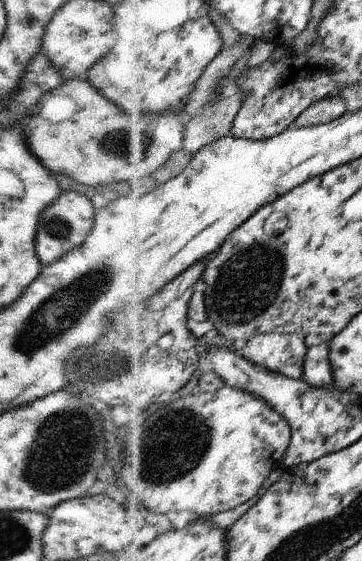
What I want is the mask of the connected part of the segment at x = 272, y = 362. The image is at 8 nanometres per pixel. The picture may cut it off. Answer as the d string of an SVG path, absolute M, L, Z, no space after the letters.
M265 333L250 337L243 355L256 366L303 379L309 348L303 333Z

